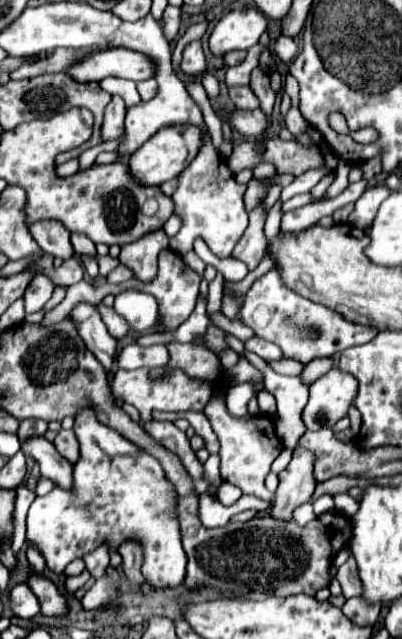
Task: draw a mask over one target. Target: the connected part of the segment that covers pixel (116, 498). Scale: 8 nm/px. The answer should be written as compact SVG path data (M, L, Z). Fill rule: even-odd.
M91 407L79 409L73 431L77 435L81 449L81 457L73 465L75 489L63 491L55 487L49 495L35 497L27 513L27 545L29 547L35 545L35 549L43 553L47 569L61 575L73 559L83 557L85 553L97 549L101 543L107 543L111 549L117 549L119 543L123 543L125 539L137 539L145 551L145 561L141 567L143 577L147 577L147 581L153 587L161 589L181 585L185 577L187 555L183 551L179 523L175 519L175 491L171 489L171 483L163 475L159 461L141 451L139 447L135 447L131 441L121 437L111 427L103 425L95 417L95 411Z

